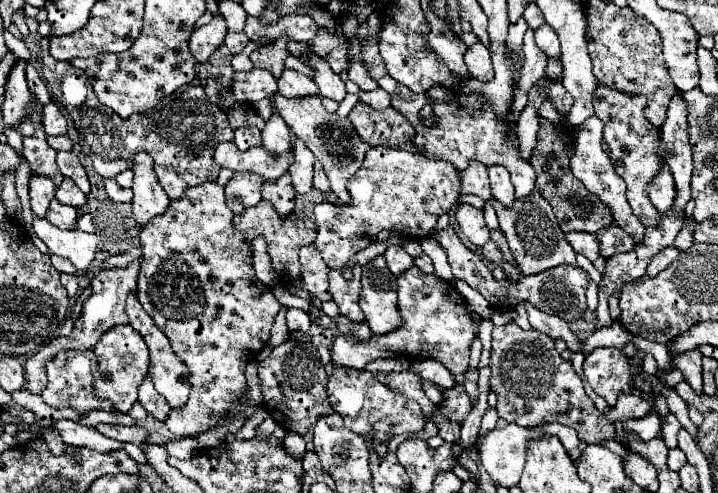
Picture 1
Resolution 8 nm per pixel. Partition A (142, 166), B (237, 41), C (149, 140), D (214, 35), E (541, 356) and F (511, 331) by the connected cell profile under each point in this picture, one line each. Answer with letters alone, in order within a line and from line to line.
A
B
C
D
E F

